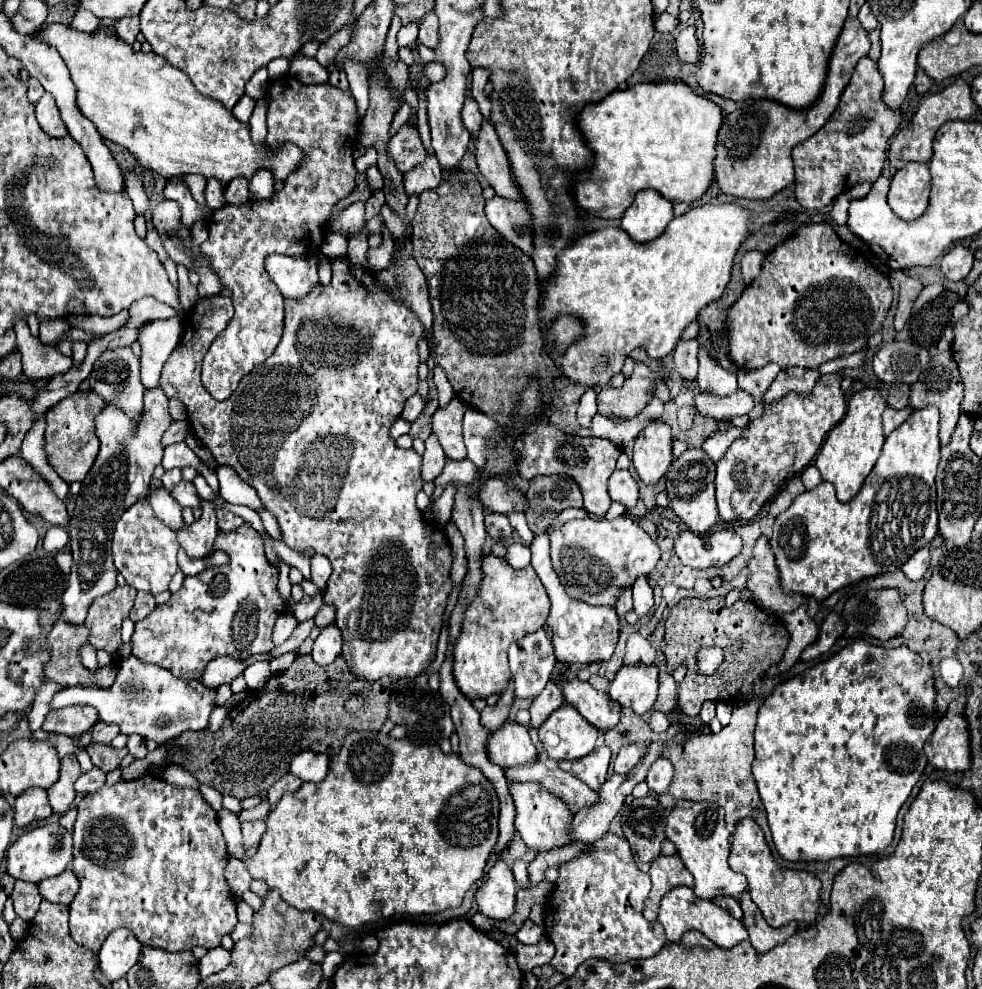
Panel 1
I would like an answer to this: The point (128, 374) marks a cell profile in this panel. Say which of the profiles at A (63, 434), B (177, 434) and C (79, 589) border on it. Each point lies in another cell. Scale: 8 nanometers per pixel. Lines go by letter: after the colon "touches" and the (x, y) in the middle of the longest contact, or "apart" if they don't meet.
A: touches (99, 396)
B: apart
C: touches (126, 414)

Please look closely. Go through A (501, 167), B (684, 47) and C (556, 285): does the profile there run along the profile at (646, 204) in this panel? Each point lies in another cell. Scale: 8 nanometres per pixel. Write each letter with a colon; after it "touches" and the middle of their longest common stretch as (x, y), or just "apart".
A: apart
B: apart
C: touches (648, 240)

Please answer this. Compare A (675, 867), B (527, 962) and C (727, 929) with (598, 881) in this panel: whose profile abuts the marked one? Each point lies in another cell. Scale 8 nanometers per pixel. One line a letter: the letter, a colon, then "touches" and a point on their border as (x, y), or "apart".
A: touches (646, 898)
B: touches (553, 946)
C: touches (663, 930)

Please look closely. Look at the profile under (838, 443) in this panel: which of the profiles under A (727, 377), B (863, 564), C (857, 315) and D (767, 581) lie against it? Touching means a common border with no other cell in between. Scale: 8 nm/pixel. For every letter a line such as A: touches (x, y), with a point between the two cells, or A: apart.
A: apart
B: touches (863, 481)
C: apart
D: apart

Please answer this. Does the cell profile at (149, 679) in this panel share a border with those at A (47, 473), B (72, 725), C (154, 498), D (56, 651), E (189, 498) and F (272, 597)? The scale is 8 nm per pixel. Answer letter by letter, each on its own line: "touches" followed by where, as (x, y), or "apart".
A: apart
B: touches (80, 705)
C: apart
D: touches (92, 686)
E: apart
F: touches (163, 668)

